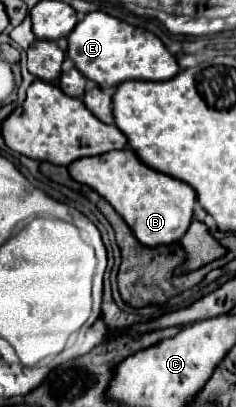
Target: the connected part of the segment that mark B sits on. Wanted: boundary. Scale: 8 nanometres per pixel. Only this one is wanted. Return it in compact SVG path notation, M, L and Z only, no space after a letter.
M130 147L96 157L82 157L74 161L68 171L74 181L98 191L122 215L134 237L146 247L176 243L190 227L196 191L166 173L150 169Z

